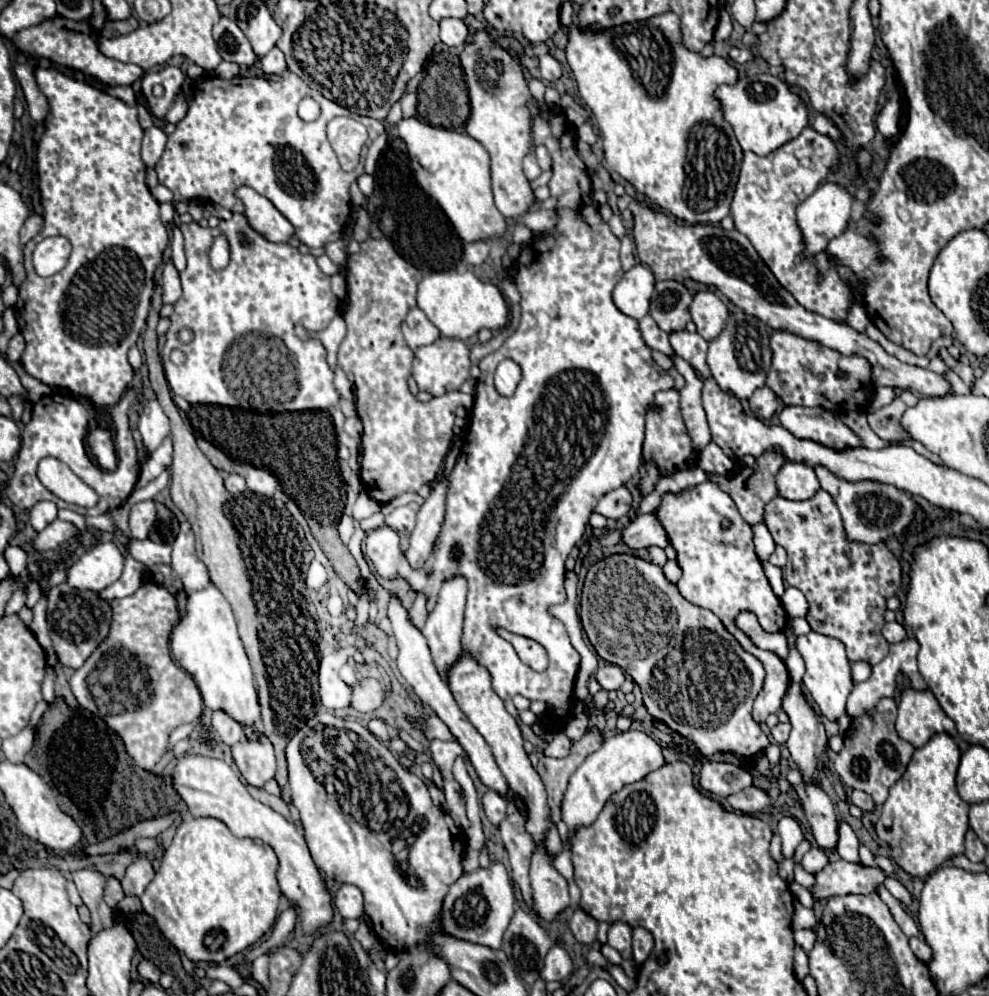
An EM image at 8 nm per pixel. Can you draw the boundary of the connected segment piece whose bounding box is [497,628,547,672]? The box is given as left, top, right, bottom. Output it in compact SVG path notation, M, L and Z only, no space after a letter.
M497 628L497 634L503 636L507 642L511 642L515 646L515 652L519 654L519 658L523 658L525 664L537 668L539 672L543 672L547 668L547 652L535 640L511 634L511 632L503 630L503 628Z

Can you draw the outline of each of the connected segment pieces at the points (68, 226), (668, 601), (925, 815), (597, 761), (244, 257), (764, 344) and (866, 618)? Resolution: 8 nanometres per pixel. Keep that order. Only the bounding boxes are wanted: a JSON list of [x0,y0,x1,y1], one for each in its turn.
[[15,68,169,406],[581,554,769,766],[875,734,969,878],[561,730,665,848],[161,214,339,410],[707,310,771,398],[765,490,901,666]]

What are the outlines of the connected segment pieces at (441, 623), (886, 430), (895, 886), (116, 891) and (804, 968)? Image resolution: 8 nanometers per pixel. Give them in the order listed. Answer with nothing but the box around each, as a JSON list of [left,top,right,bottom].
[[423,576,467,680],[867,398,911,442],[885,878,913,906],[105,878,123,906],[795,946,809,980]]

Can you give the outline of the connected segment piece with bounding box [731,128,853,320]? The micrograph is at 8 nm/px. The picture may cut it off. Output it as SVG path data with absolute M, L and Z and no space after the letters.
M805 128L797 138L767 156L743 152L741 174L731 202L735 228L751 240L757 254L775 274L777 282L787 292L791 292L803 308L831 320L845 318L853 296L841 282L835 264L827 258L825 252L811 260L803 256L803 242L799 226L795 222L795 208L817 190L819 182L829 174L831 166L837 164L837 160L839 152L835 150L831 138L815 132L813 128Z

